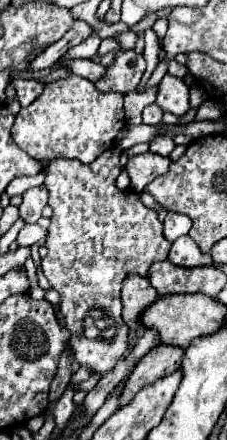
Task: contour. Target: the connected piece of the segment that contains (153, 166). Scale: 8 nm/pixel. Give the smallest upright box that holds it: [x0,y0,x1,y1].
[126,152,172,192]

